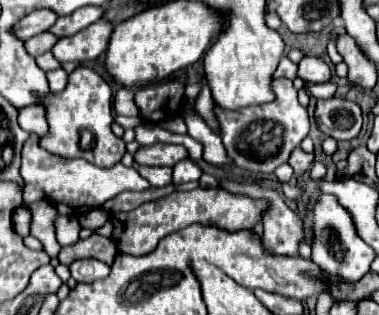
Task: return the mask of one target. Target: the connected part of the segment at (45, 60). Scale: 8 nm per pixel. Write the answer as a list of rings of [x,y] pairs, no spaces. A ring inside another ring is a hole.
[[[47,51],[47,53],[39,55],[39,57],[37,57],[37,65],[39,65],[43,71],[51,71],[51,69],[61,67],[61,63],[53,57],[53,53],[51,53],[51,51]]]

